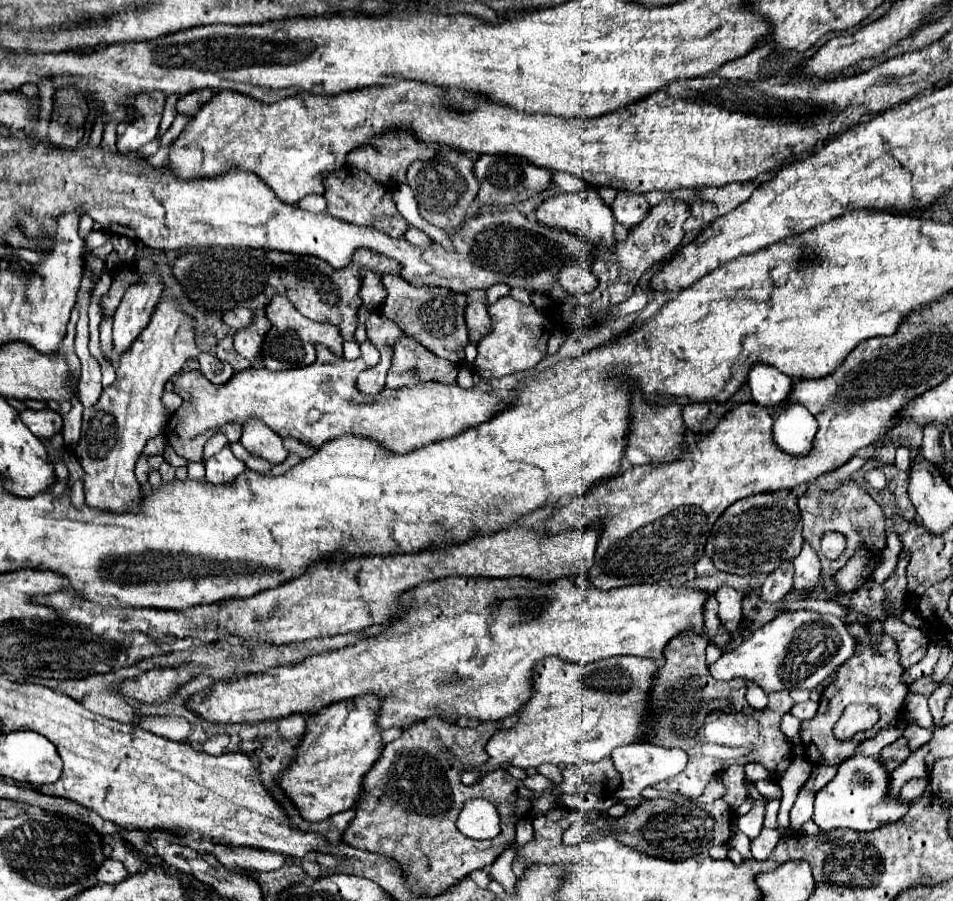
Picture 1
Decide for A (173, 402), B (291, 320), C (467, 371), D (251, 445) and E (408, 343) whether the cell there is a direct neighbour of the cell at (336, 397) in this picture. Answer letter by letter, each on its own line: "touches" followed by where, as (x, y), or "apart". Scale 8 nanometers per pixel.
A: touches (181, 402)
B: touches (306, 365)
C: touches (463, 387)
D: touches (273, 430)
E: touches (419, 381)

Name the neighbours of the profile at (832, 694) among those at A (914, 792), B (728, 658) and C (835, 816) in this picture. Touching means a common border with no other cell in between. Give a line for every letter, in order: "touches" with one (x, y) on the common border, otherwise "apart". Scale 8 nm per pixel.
A: apart
B: touches (848, 659)
C: touches (846, 759)

